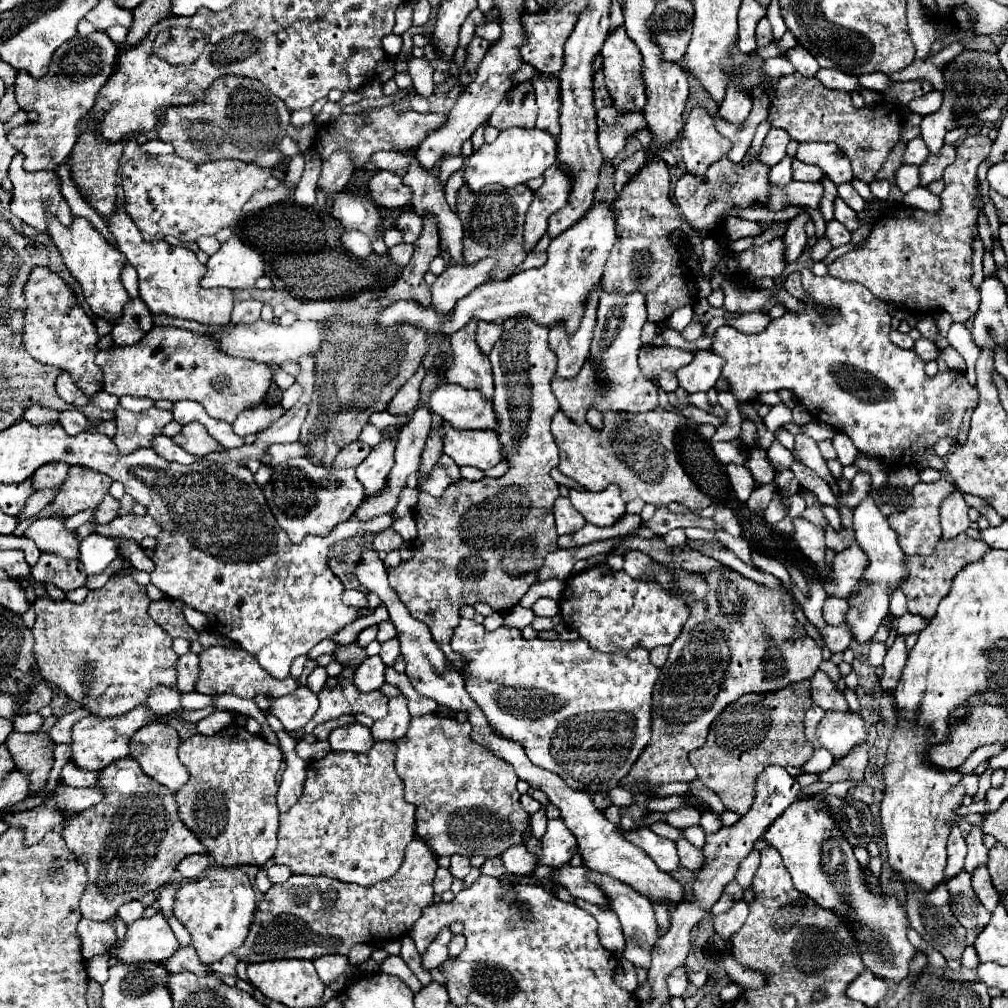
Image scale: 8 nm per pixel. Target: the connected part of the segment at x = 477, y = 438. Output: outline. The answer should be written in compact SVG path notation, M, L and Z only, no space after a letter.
M443 421L441 427L445 429L443 451L457 465L489 469L489 467L495 467L503 459L495 431L489 431L489 429L459 431L451 427L449 421Z

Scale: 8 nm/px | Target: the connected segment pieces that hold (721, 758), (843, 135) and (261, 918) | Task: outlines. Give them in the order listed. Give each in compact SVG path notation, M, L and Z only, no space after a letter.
M803 681L803 687L799 691L795 691L795 683L792 683L767 695L748 694L747 697L743 697L743 699L727 705L727 709L723 709L723 713L713 721L705 745L701 749L695 749L689 753L689 763L695 767L697 777L721 797L723 805L729 811L745 815L753 805L755 779L759 777L759 773L763 769L767 769L769 765L801 767L807 759L811 759L813 745L803 733L803 715L811 705L813 705L813 701L809 695L809 681Z
M799 73L781 77L771 87L771 107L769 123L773 127L785 129L795 141L833 141L843 149L853 165L853 175L865 183L871 183L877 171L883 167L891 149L899 141L901 113L891 101L883 101L873 107L855 109L851 103L851 93L825 87L817 77L801 77Z
M415 839L399 871L373 887L343 883L327 875L291 875L285 883L273 885L259 903L245 943L225 961L211 967L223 975L235 975L237 961L263 963L271 959L317 959L327 953L347 955L353 945L389 943L407 935L421 917L421 909L433 903L433 877L437 855Z

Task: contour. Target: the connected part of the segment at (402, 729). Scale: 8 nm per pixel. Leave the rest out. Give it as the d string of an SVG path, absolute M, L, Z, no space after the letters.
M397 695L389 699L389 713L387 717L373 723L371 733L375 741L397 741L397 737L403 737L407 733L411 713L407 709L407 697Z

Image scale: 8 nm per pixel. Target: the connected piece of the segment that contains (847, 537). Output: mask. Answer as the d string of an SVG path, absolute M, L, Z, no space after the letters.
M825 527L825 537L827 537L827 547L841 551L845 547L849 547L849 543L855 539L853 537L853 529L843 529L841 533L837 533L833 527Z

